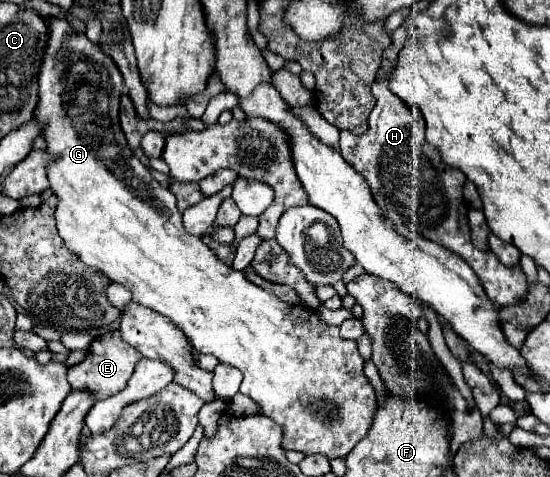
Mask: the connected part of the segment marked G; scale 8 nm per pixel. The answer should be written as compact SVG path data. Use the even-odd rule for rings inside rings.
M47 16L45 18L47 28L49 28L49 40L47 40L47 50L41 62L41 70L39 70L39 102L33 110L33 118L43 126L43 138L47 142L47 154L51 154L55 160L51 160L47 164L47 178L49 178L49 188L51 192L57 196L57 210L55 210L55 220L57 220L57 230L59 236L63 238L65 246L79 256L79 260L83 264L87 264L89 268L99 270L103 276L107 276L111 282L119 282L123 284L127 290L133 292L133 300L141 306L147 306L151 310L155 310L157 314L169 318L175 326L179 326L179 330L189 338L191 346L201 352L201 354L213 354L219 362L223 364L231 364L235 368L239 368L243 372L243 384L241 384L241 392L251 396L263 410L265 416L273 418L281 428L283 428L283 448L285 450L301 450L305 454L325 454L329 460L345 456L353 450L353 446L369 432L371 424L373 424L373 416L377 410L377 402L375 402L375 392L373 386L369 384L369 380L363 374L363 360L359 356L357 350L357 342L353 340L341 340L339 336L339 326L329 326L323 324L317 316L317 312L311 312L305 306L289 306L283 300L279 300L275 294L265 292L263 288L251 284L243 272L233 270L231 266L227 266L225 262L221 262L213 250L197 236L191 236L185 232L183 222L181 222L181 212L177 208L175 196L163 188L149 172L149 168L141 162L141 160L133 160L133 152L127 146L125 134L121 132L119 126L119 98L123 94L123 76L119 72L119 68L115 66L115 62L111 60L111 56L107 56L99 44L93 44L85 32L79 32L77 28L73 28L73 24L69 20L57 18L57 16Z

